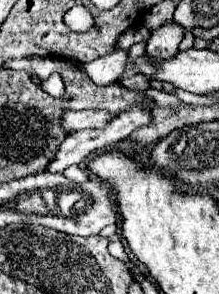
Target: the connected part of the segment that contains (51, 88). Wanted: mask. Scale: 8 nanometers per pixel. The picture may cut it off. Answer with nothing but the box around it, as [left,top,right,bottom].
[38,73,64,98]

